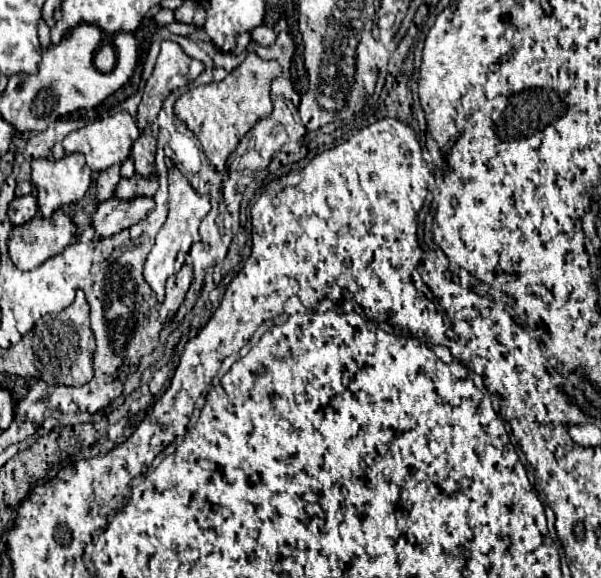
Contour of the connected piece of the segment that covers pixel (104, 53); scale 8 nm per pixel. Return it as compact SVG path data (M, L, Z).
M103 44L103 48L95 54L95 66L101 72L111 72L111 68L115 66L115 50L111 44Z

